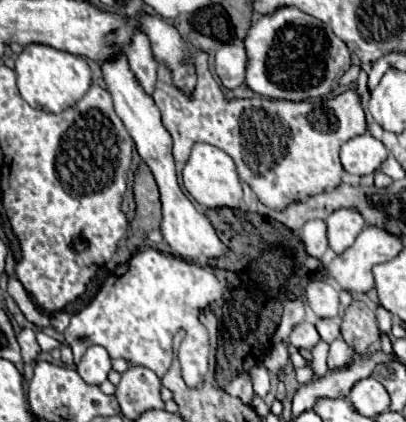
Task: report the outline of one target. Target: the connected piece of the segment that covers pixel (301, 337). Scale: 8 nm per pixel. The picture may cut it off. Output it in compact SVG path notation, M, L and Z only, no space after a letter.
M303 321L303 323L295 325L295 329L289 335L289 343L295 345L297 349L301 349L301 347L313 349L317 341L319 341L319 333L317 333L315 325L309 323L309 321Z

